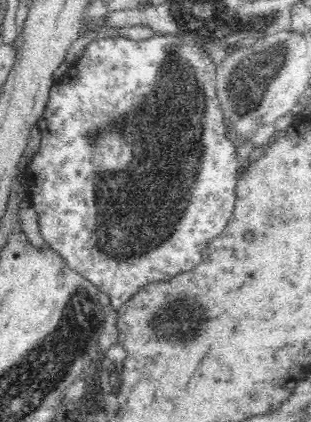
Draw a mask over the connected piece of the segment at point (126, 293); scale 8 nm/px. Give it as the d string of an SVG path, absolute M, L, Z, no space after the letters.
M158 34L140 41L118 35L90 42L81 58L50 88L46 109L37 123L41 131L41 144L27 164L26 185L30 203L38 213L43 241L58 252L70 268L108 295L110 305L116 309L138 293L141 287L169 281L179 273L198 267L202 263L205 247L226 228L235 209L239 171L236 146L226 136L226 124L216 91L217 65L206 56L202 43L198 42L197 39L186 40L174 34Z

